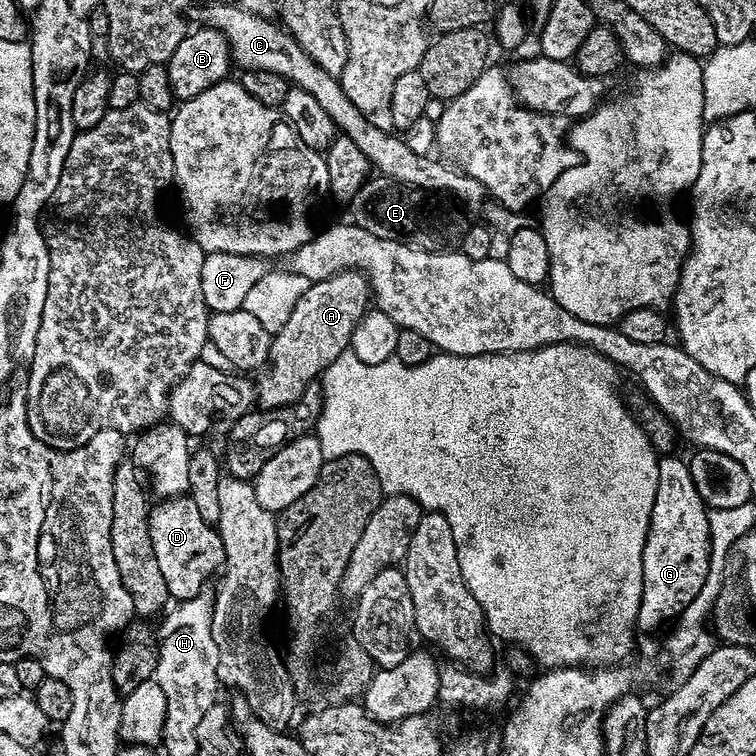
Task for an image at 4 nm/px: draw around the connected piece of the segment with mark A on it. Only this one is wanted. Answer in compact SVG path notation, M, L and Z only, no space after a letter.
M341 270L324 280L309 283L286 326L272 337L268 362L262 369L264 377L254 388L259 407L275 410L295 404L325 368L329 368L343 352L349 351L355 327L369 308L370 281L363 271Z

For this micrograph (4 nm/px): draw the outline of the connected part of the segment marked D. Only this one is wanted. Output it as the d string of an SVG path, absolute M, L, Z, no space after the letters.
M188 494L170 496L156 503L148 513L150 542L154 542L154 555L162 569L162 578L166 578L169 597L173 601L194 598L194 594L205 591L204 583L224 567L223 540L217 529L202 518Z

